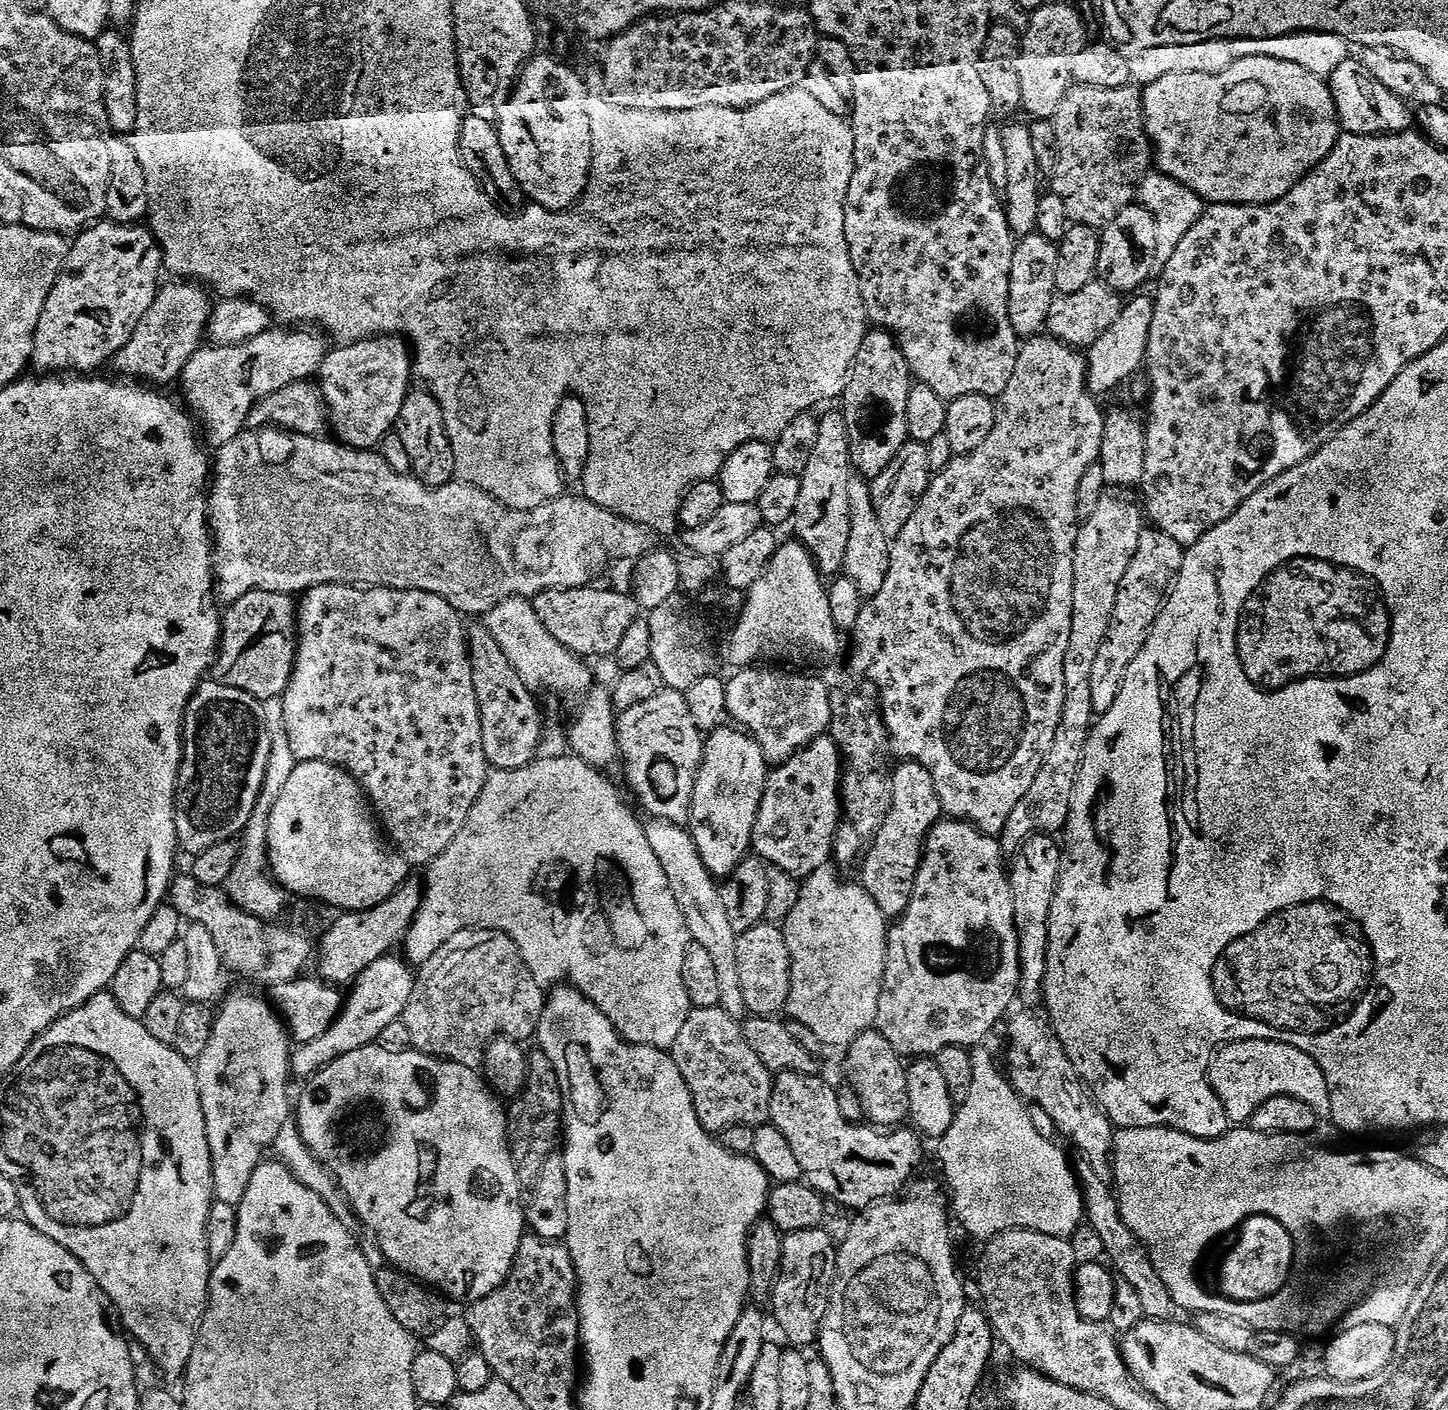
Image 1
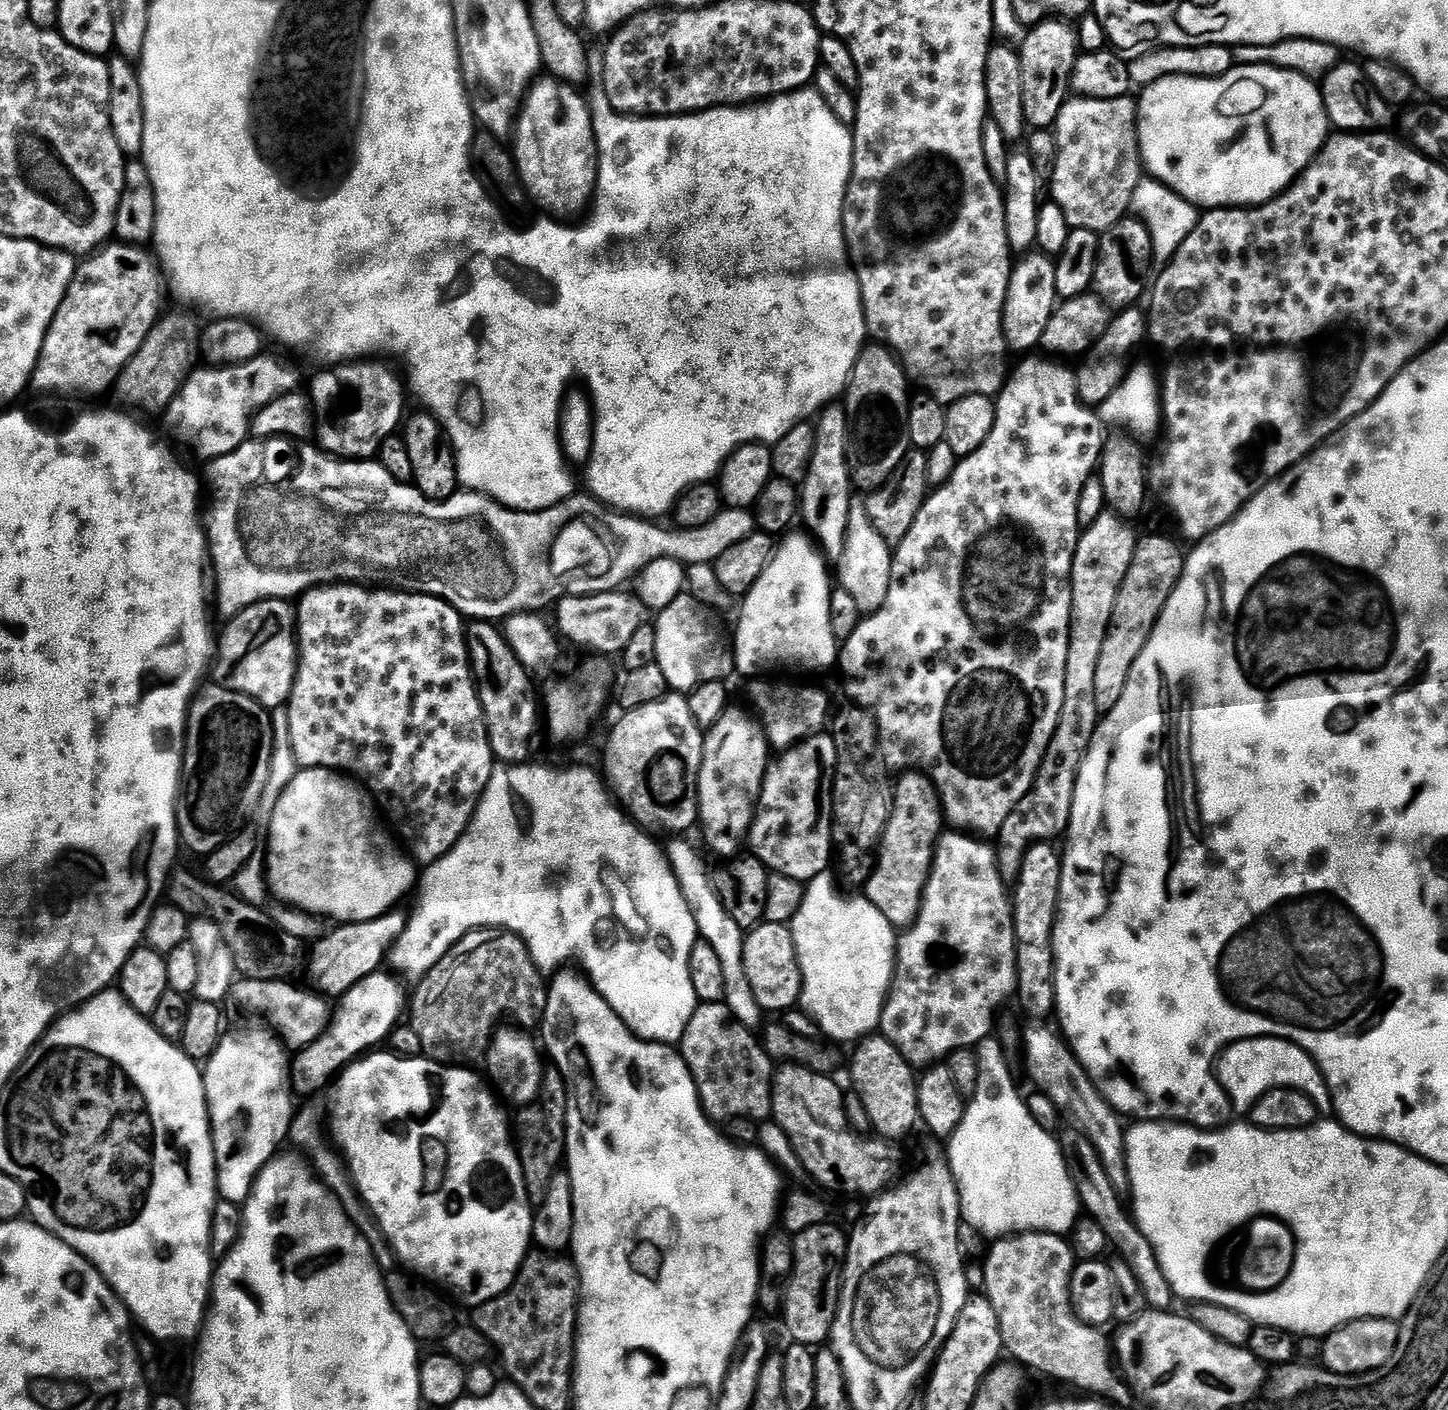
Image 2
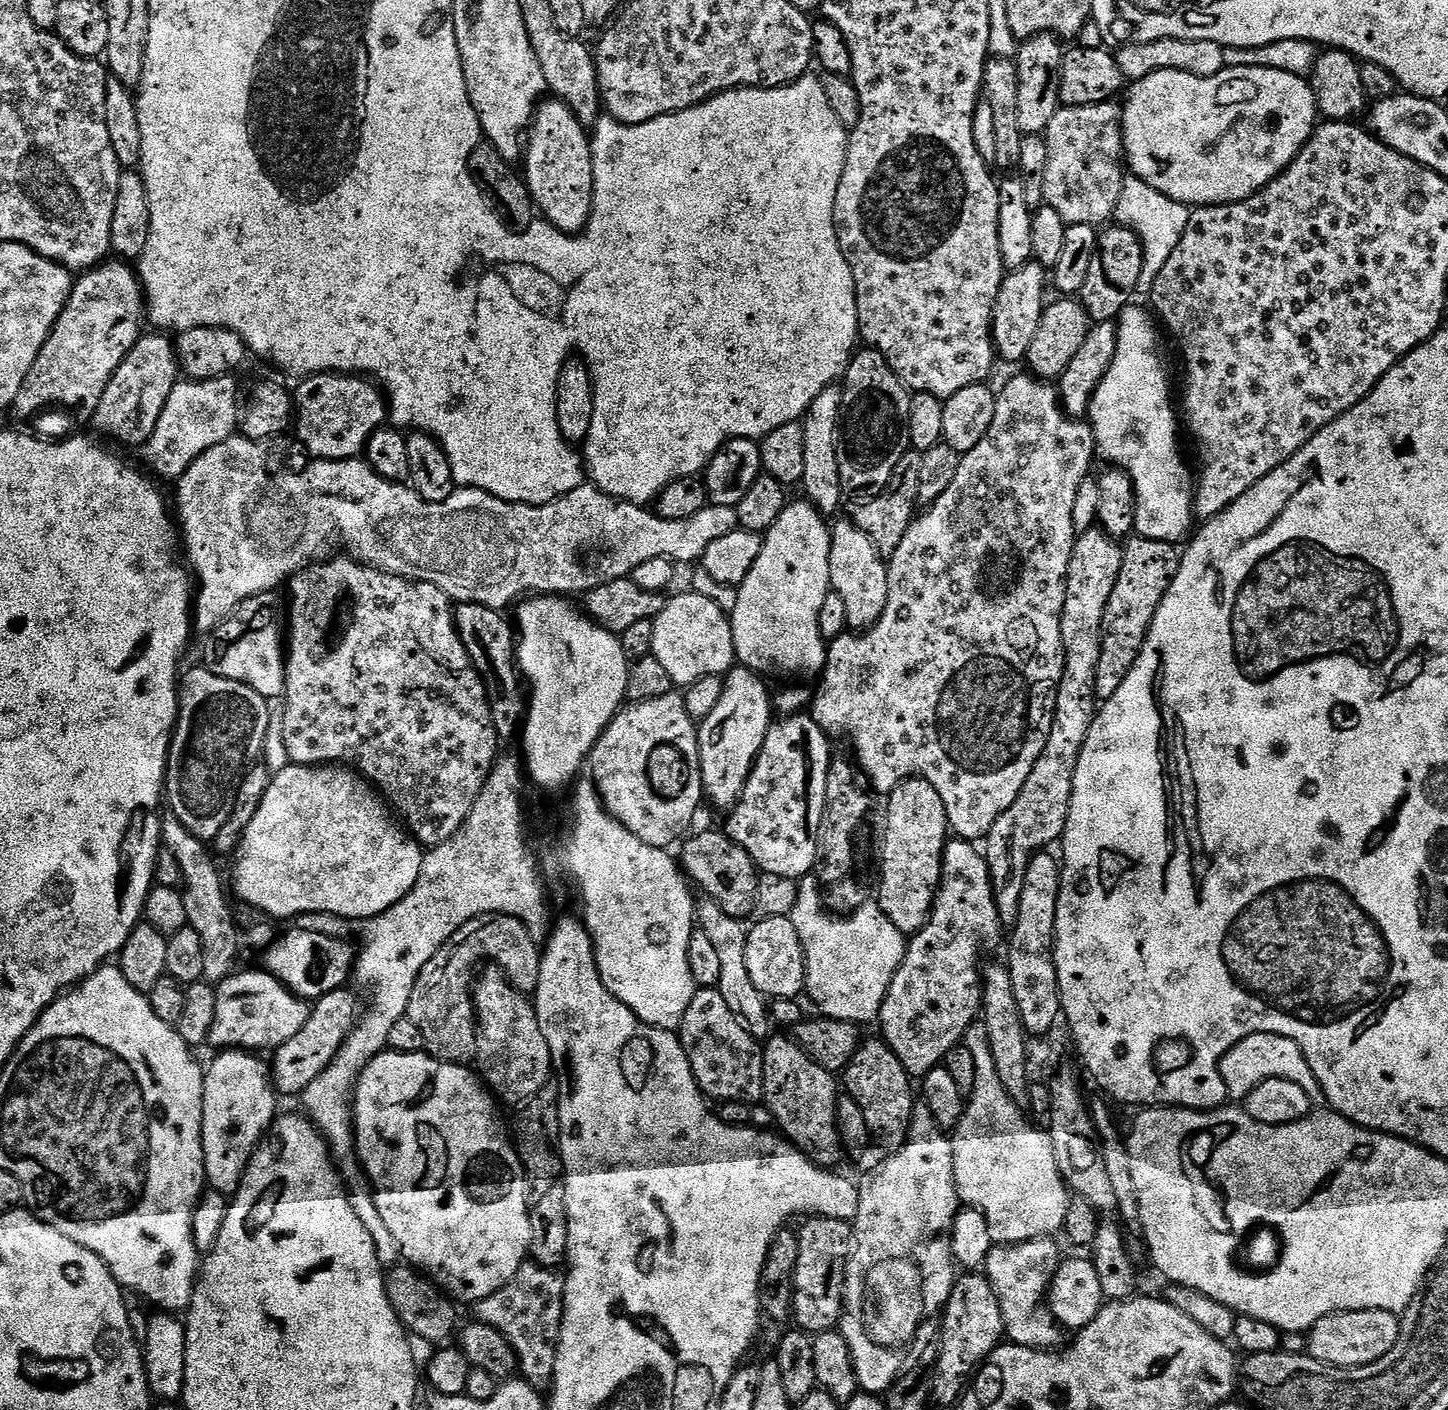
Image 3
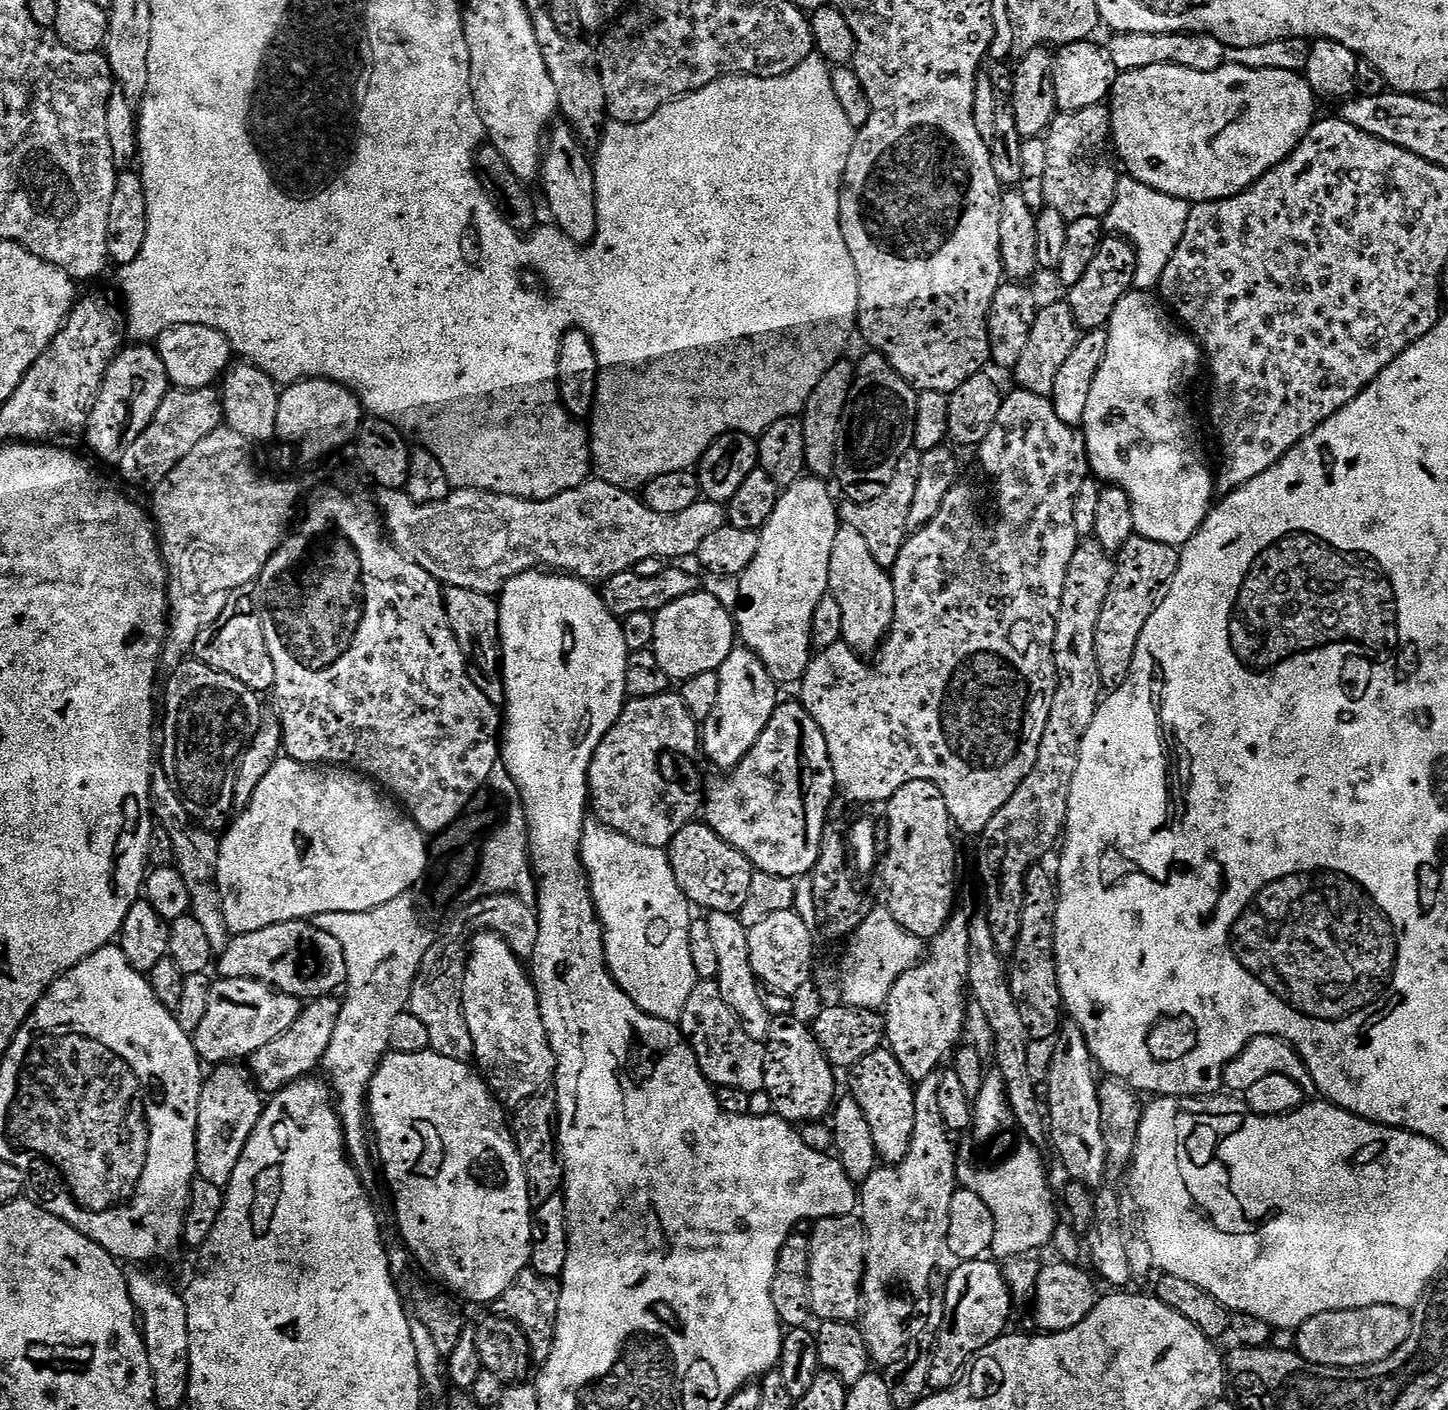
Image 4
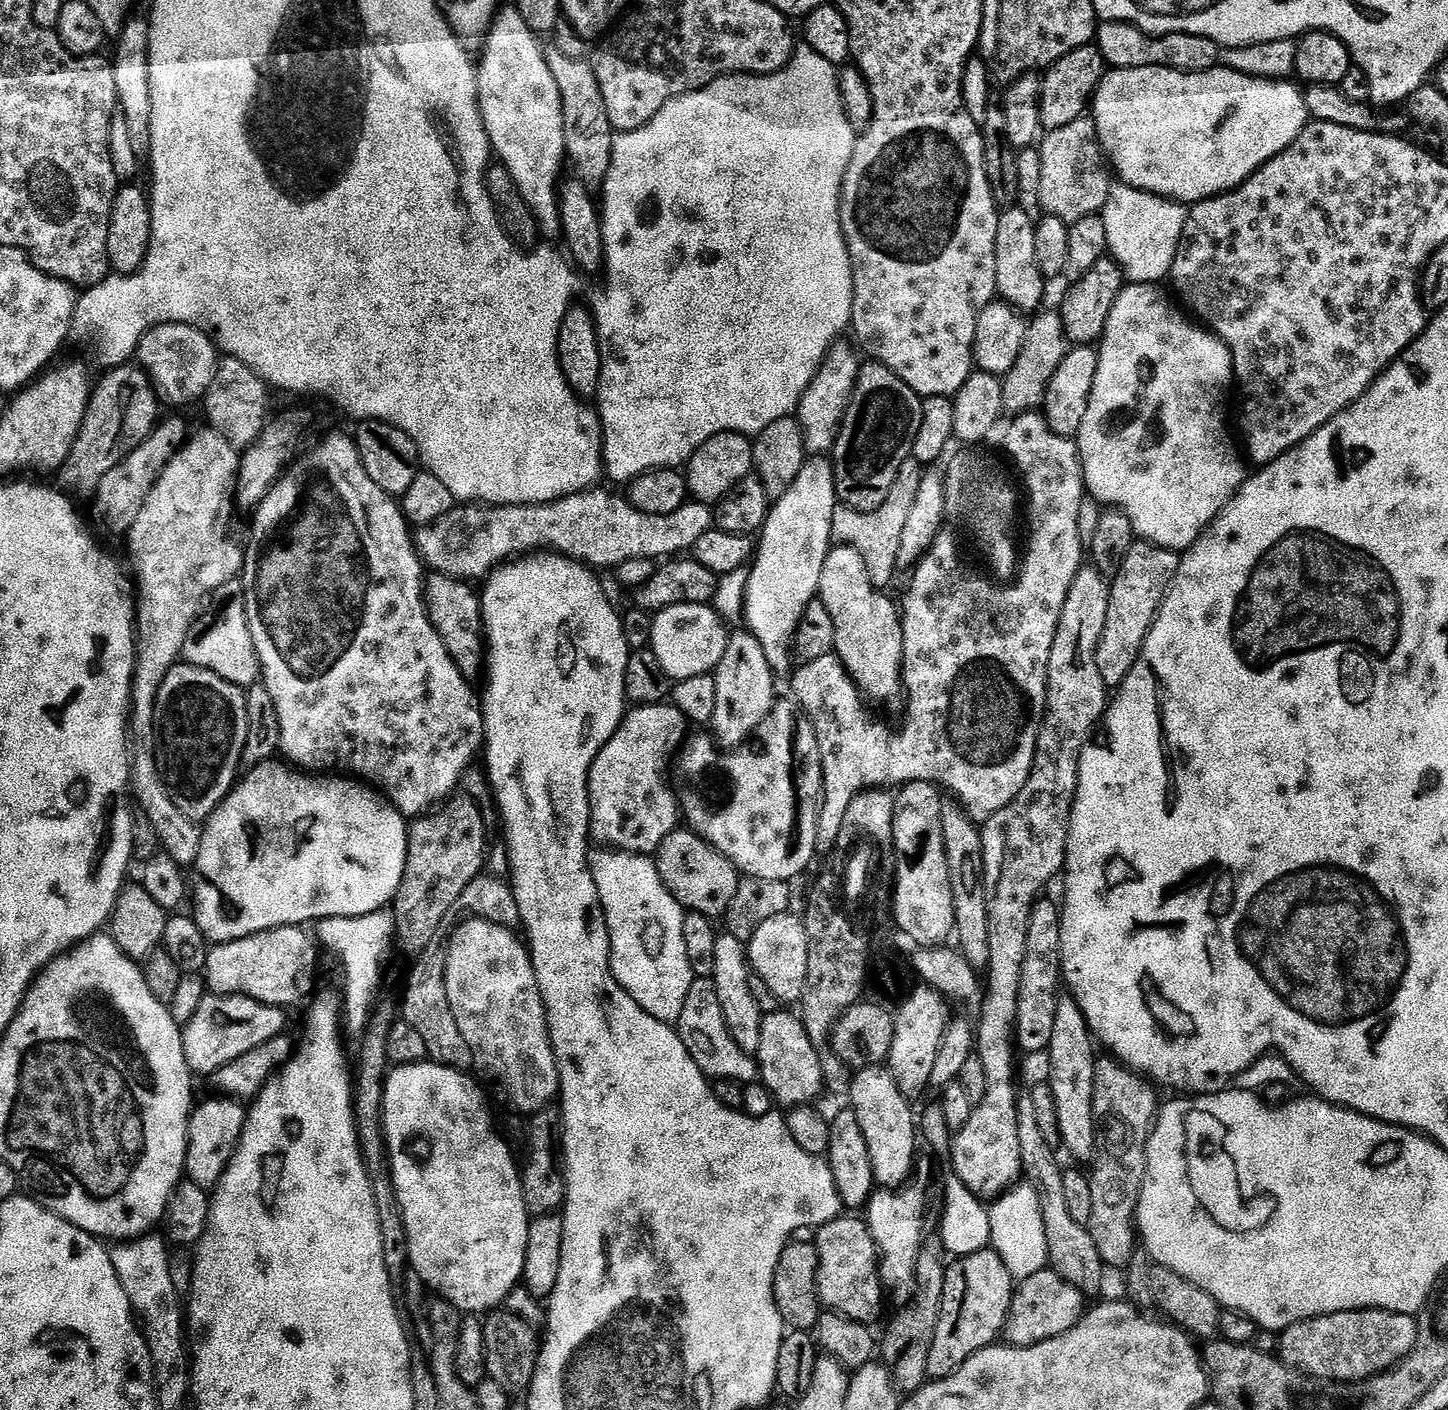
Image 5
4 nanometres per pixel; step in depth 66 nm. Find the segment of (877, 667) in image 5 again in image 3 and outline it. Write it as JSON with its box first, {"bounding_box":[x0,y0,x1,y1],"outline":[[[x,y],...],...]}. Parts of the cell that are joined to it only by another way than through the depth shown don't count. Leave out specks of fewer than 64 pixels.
{"bounding_box":[830,519,888,630],"outline":[[[851,519],[833,523],[830,528],[832,545],[830,546],[831,587],[846,602],[846,614],[849,625],[856,630],[867,630],[875,624],[877,618],[886,610],[888,601],[888,566],[885,557],[874,546],[869,536]]]}

